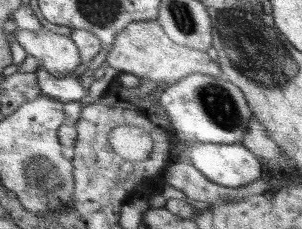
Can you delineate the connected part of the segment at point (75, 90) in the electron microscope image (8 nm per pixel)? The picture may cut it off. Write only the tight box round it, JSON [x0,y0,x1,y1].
[35,67,86,103]

